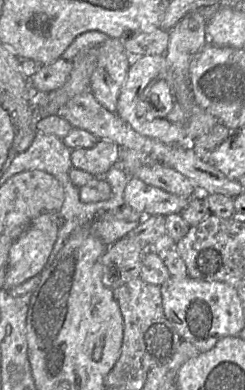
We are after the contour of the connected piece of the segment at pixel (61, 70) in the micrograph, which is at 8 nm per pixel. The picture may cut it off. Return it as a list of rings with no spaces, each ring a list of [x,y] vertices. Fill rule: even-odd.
[[[61,57],[51,64],[42,65],[29,79],[31,90],[44,94],[62,87],[69,78],[72,66],[72,61]]]

